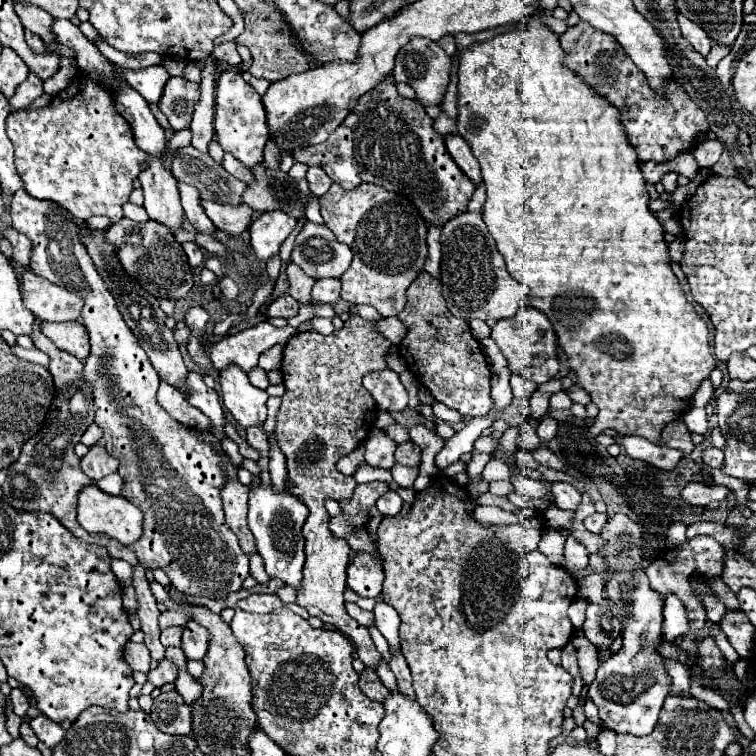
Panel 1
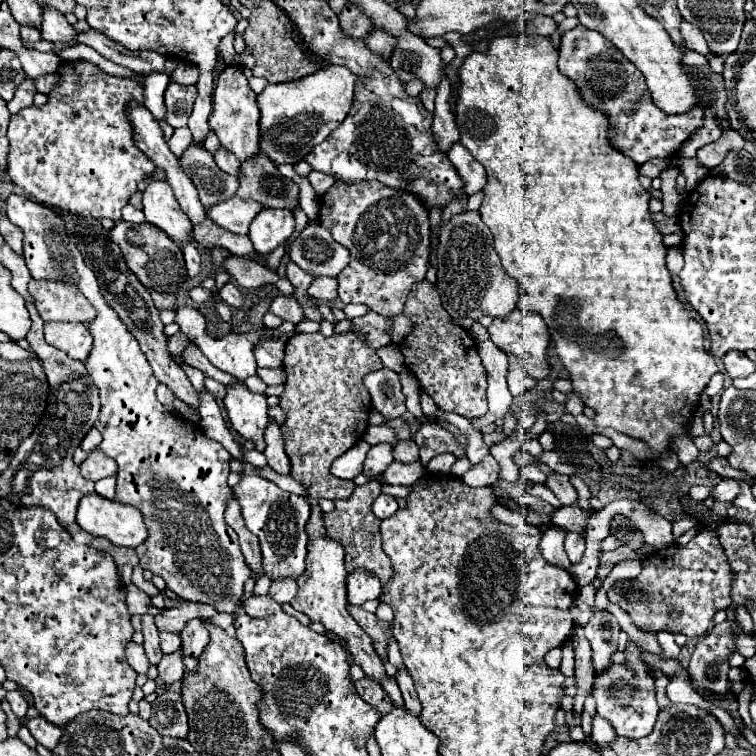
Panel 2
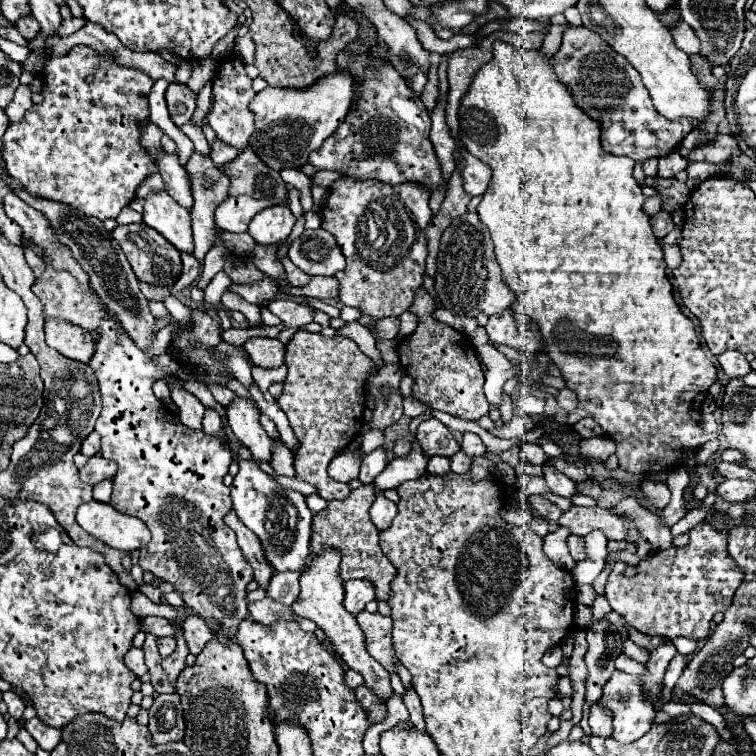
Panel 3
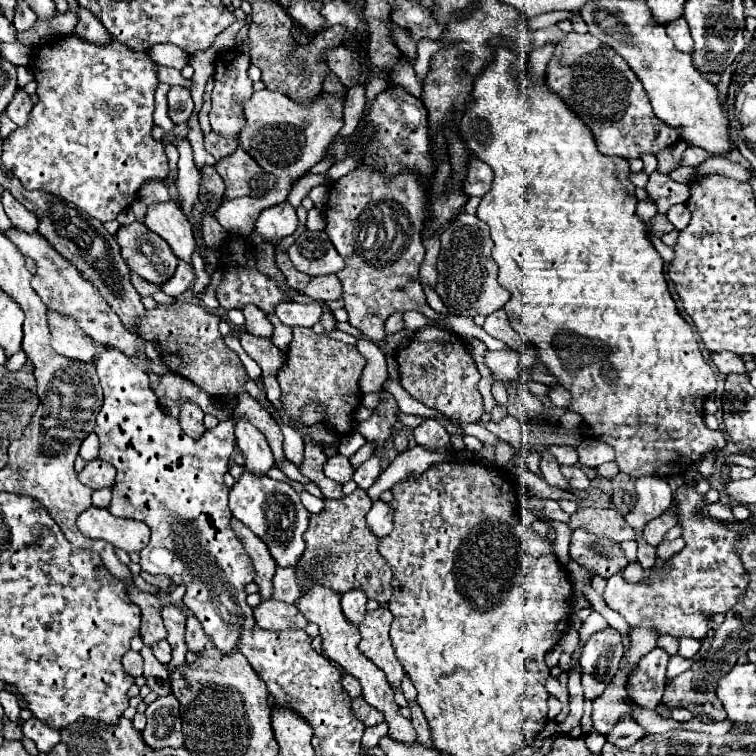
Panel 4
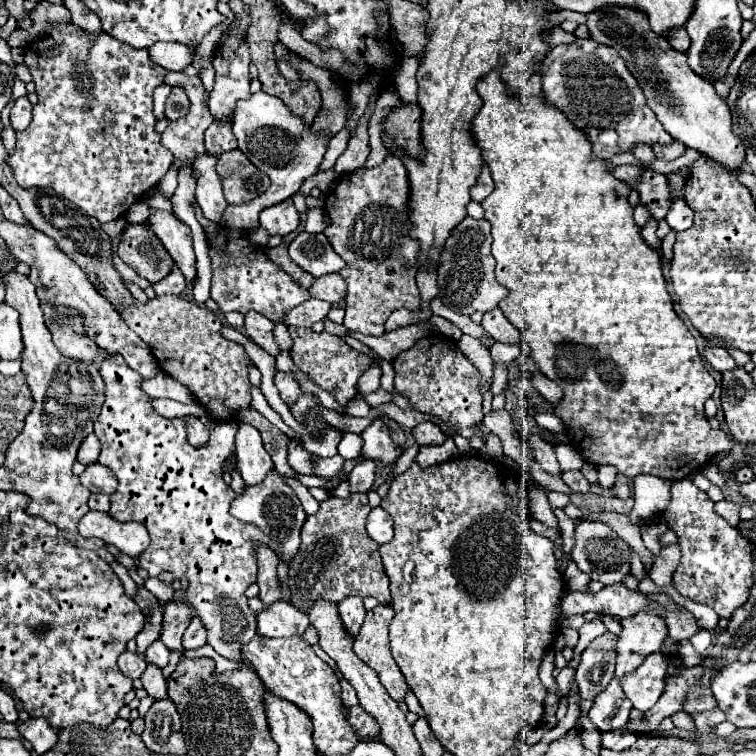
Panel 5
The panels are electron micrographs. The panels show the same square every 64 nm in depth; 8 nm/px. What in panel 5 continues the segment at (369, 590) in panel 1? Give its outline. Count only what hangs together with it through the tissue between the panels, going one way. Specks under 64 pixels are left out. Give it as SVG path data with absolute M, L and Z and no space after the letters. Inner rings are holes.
M348 596L348 600L342 600L338 604L338 612L340 612L340 618L344 622L344 628L356 636L362 622L364 622L364 616L366 616L366 610L364 610L364 604L362 604L362 598L358 596Z

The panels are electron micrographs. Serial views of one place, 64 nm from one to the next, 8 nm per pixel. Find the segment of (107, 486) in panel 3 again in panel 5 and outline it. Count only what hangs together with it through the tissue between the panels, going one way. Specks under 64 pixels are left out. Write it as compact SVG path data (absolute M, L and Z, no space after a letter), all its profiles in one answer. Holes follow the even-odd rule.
M92 494L90 500L88 500L88 506L90 510L98 510L98 512L108 512L110 508L110 496L108 494Z

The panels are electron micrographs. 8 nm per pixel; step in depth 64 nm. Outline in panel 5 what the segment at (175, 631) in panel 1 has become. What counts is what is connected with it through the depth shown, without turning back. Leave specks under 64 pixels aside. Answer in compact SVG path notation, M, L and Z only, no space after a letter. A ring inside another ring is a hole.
M156 640L152 646L148 646L148 650L146 650L144 658L146 658L146 662L152 662L152 664L156 664L156 666L164 668L164 666L168 664L170 650L168 650L160 640Z

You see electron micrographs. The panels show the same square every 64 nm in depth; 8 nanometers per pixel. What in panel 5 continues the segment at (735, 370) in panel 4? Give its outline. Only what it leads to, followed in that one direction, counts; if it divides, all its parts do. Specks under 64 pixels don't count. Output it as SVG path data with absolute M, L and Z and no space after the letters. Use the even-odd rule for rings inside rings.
M706 344L706 362L718 370L718 372L726 372L726 370L734 370L736 368L736 362L734 358L728 354L726 348L718 348L718 346L712 346L712 344Z

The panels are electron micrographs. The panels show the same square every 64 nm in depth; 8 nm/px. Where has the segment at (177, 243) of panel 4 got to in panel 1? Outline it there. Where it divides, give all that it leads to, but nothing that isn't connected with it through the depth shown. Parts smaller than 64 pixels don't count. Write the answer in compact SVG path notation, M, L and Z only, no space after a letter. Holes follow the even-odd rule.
M148 156L140 176L144 190L144 208L150 220L156 220L168 226L172 232L182 226L184 210L180 208L180 190L176 188L178 180L164 166L164 160L156 160L156 156Z

